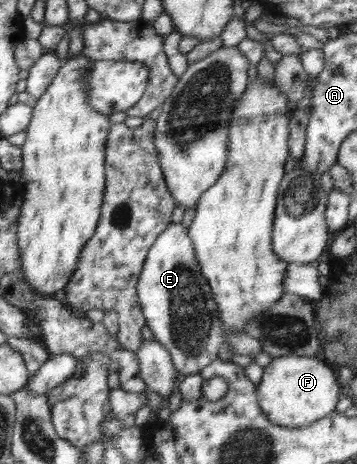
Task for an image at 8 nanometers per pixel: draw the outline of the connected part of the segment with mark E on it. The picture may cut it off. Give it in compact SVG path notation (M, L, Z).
M181 221L169 224L151 245L136 289L147 327L169 352L178 372L197 374L218 358L224 335L222 325L208 283L195 258L188 228Z

